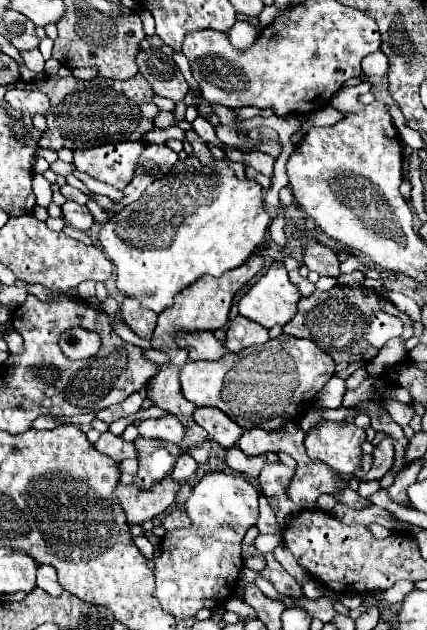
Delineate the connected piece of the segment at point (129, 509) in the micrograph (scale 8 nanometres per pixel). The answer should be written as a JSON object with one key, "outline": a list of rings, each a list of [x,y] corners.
{"outline":[[[167,477],[155,483],[149,491],[139,489],[135,485],[119,485],[117,497],[123,505],[127,521],[131,525],[141,525],[153,519],[155,515],[163,513],[165,509],[169,509],[171,503],[175,501],[177,491],[179,491],[179,483]]]}

